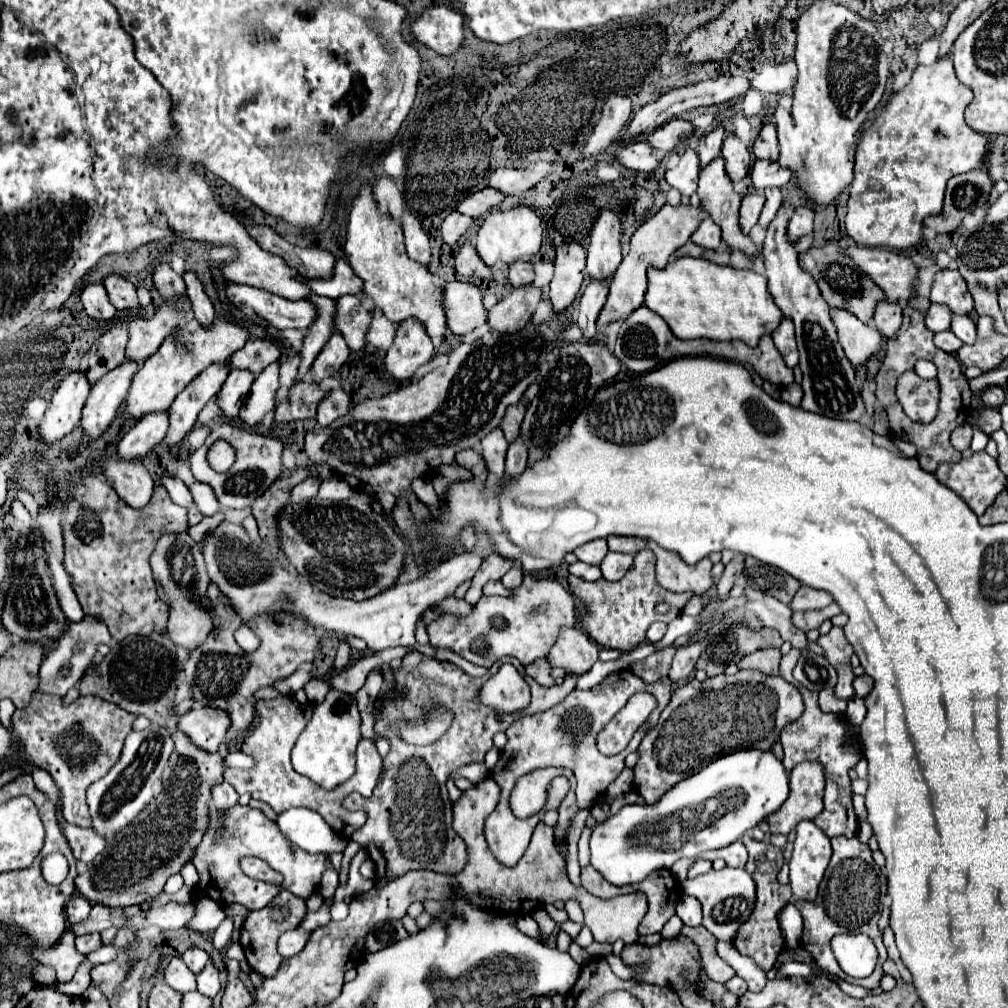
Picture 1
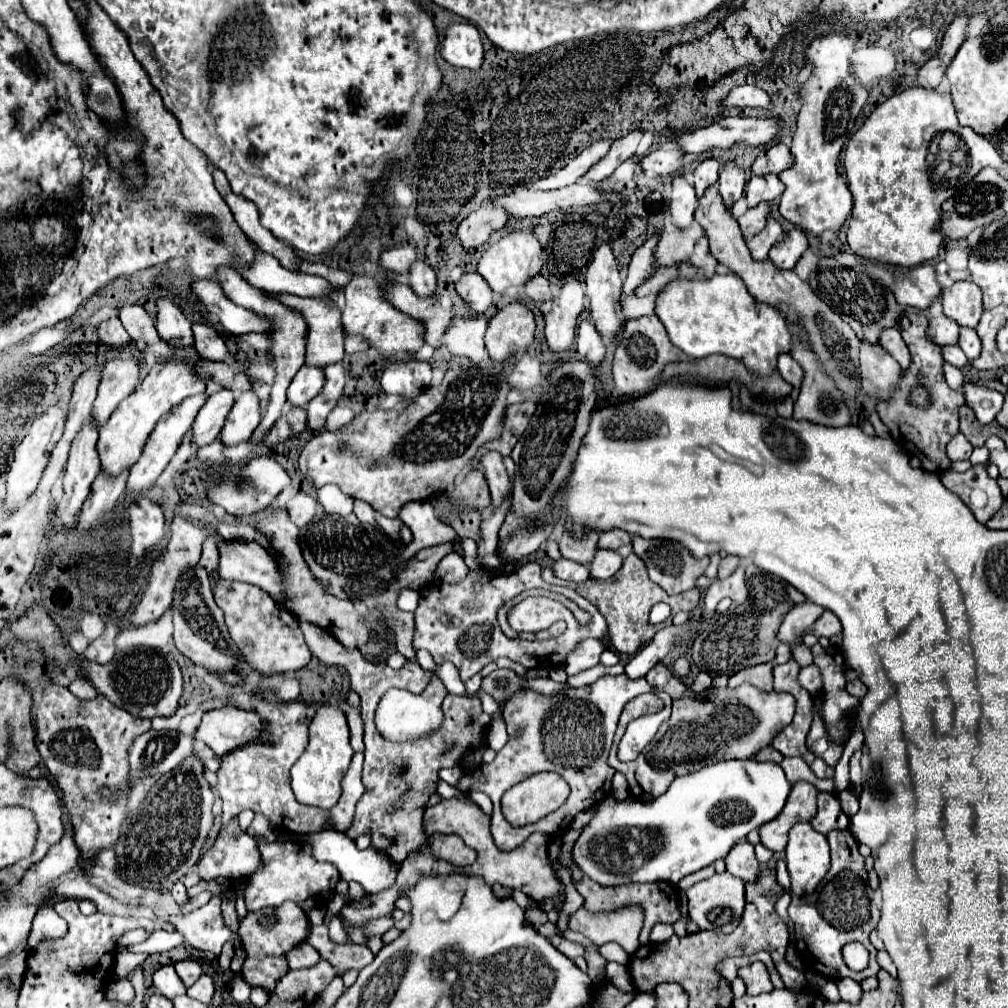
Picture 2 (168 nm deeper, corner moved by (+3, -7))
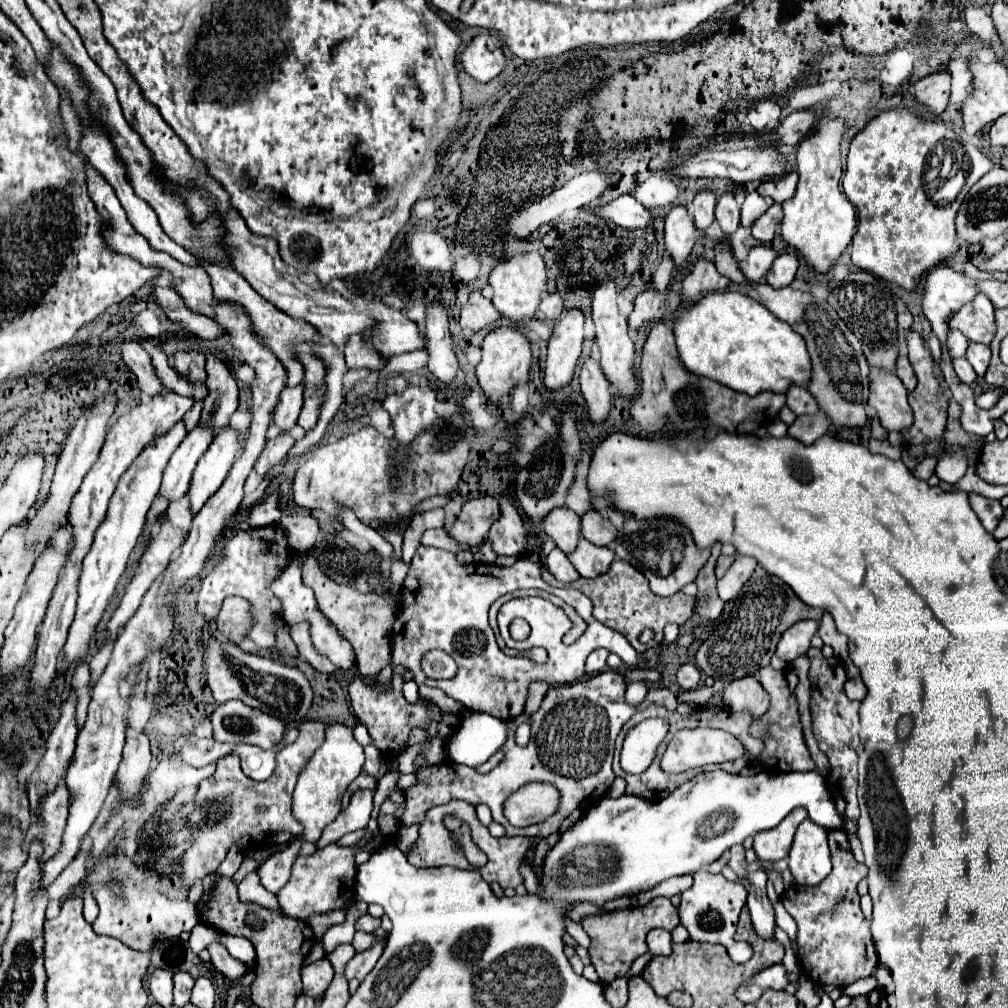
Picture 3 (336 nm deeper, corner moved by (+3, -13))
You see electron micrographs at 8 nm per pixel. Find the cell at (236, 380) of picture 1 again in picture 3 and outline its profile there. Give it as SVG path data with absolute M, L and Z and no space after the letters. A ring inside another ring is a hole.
M196 426L192 432L188 432L188 436L176 448L176 452L172 454L172 458L162 474L162 486L158 490L158 498L174 502L186 494L186 488L190 486L190 476L192 476L200 456L210 446L212 438L214 438L212 428Z

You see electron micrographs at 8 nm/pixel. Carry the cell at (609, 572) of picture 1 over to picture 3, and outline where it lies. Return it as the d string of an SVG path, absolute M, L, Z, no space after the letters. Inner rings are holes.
M580 538L578 548L568 554L568 560L574 564L580 576L584 578L594 578L606 572L606 568L614 562L614 552L604 546L594 546Z

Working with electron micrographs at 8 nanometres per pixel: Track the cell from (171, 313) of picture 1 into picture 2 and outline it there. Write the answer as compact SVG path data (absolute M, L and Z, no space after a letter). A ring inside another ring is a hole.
M134 356L114 358L106 362L102 382L98 388L98 398L92 410L92 416L96 418L98 426L102 426L116 410L116 406L136 388L138 376L140 376L140 360Z

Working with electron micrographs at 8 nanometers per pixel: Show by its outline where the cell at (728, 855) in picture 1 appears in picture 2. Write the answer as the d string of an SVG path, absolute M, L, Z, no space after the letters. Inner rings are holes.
M748 840L738 842L738 846L734 846L734 850L730 850L730 854L724 860L726 860L726 870L732 876L742 878L744 882L752 882L760 868L754 856L754 846Z

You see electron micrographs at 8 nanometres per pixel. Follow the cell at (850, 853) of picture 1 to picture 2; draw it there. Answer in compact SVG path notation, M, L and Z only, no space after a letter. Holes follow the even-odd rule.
M830 832L828 842L832 850L832 864L828 874L818 884L814 894L806 898L792 898L788 906L790 920L796 928L796 950L804 962L804 970L808 972L820 974L830 980L852 978L856 982L862 982L870 976L876 976L880 970L876 962L878 950L868 940L868 934L874 928L874 922L870 920L870 898L866 896L868 872L864 868L864 856L858 852L858 842L850 832ZM854 940L864 942L870 952L870 964L862 974L852 974L840 954L842 946Z

